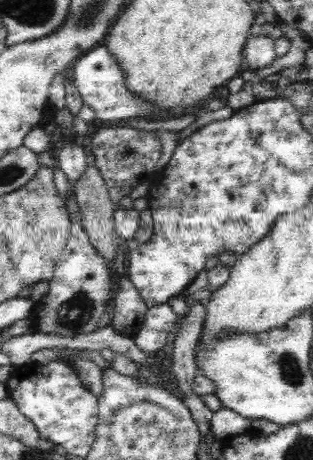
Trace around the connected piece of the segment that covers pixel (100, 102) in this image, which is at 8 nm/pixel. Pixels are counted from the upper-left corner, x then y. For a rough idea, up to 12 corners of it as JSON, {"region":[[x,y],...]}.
{"region":[[105,46],[76,61],[72,82],[102,122],[160,116],[127,90]]}

